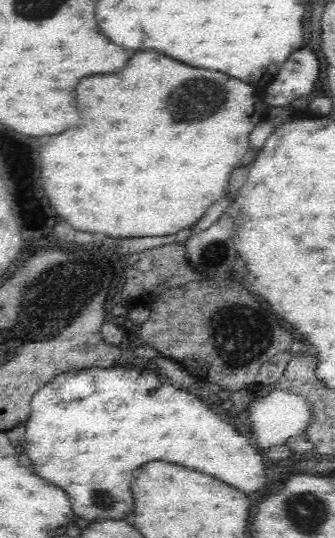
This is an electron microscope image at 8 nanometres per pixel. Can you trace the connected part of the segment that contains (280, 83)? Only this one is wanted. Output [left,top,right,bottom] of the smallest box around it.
[265,47,319,106]

